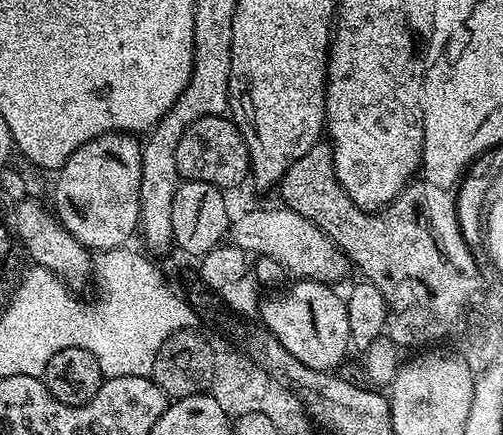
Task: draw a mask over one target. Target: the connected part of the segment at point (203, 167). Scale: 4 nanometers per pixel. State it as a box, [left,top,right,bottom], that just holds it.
[176,115,250,189]

